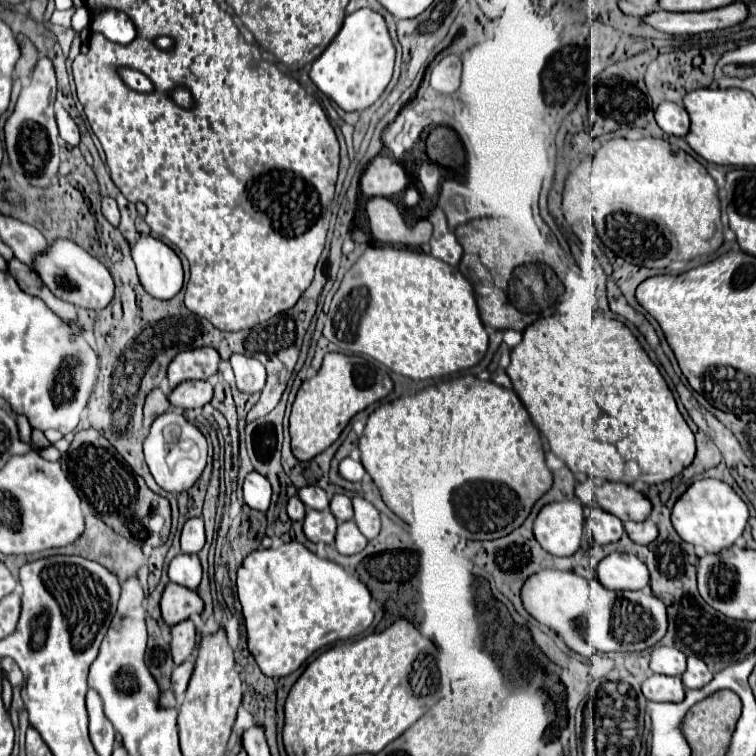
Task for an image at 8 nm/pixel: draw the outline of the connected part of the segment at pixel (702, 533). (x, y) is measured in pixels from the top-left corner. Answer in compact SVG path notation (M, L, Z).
M704 478L696 480L688 490L676 500L672 510L672 524L682 540L702 546L706 552L720 552L722 548L732 546L744 532L748 524L750 512L744 500L734 492L732 486L728 486L722 480Z

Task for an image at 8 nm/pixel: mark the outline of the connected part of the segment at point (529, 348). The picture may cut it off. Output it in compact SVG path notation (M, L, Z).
M554 314L554 316L548 316L548 318L540 318L540 320L536 320L536 324L530 324L524 330L522 342L512 350L512 362L510 362L506 372L508 372L508 376L514 384L516 394L520 396L526 410L530 412L532 422L548 438L550 452L554 452L560 460L564 460L564 464L574 474L576 484L588 482L585 479L604 479L610 480L610 482L628 482L628 484L634 484L636 480L642 480L646 484L660 484L660 482L666 482L666 480L678 476L694 460L694 454L696 454L694 434L688 428L684 416L680 414L666 380L662 378L662 374L654 366L654 362L648 358L648 354L644 352L640 342L634 338L630 328L616 318L606 318L602 314Z

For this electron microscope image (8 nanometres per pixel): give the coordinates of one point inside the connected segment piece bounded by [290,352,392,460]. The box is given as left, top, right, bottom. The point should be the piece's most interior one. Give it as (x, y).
(345, 385)

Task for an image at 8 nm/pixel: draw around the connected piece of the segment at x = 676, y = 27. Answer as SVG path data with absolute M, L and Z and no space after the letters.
M734 2L724 8L708 10L708 12L668 12L656 8L644 20L656 30L668 34L700 34L710 30L722 30L744 22L750 16L750 10L744 2Z

